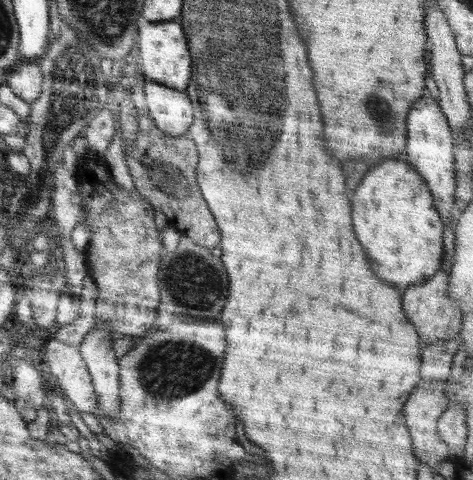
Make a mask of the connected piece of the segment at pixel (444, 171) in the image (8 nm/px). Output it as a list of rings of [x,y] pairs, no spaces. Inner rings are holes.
[[[429,94],[419,98],[409,110],[406,128],[407,143],[404,149],[404,160],[414,167],[414,170],[427,184],[434,199],[434,206],[440,213],[445,225],[446,219],[452,217],[452,207],[455,203],[456,174],[454,173],[454,138],[452,137],[446,117],[438,102]]]

